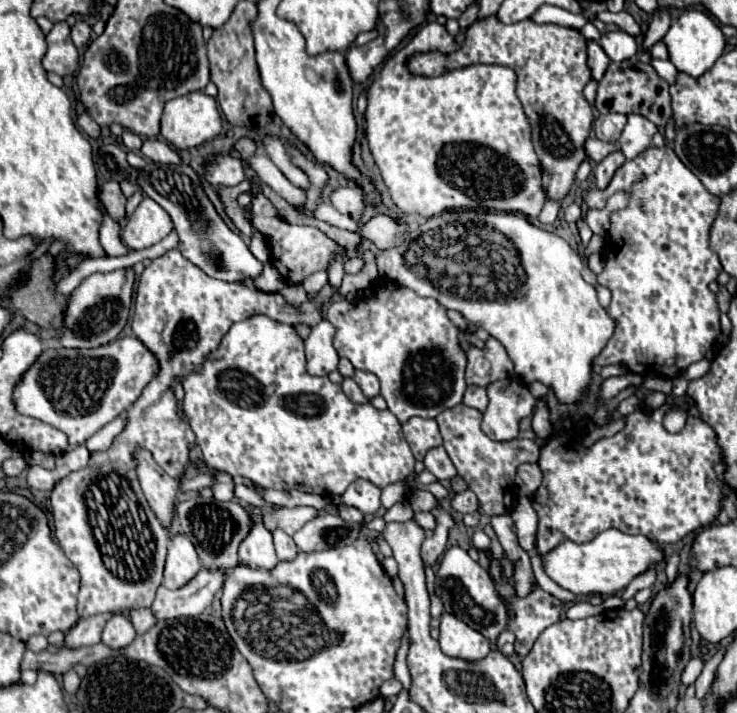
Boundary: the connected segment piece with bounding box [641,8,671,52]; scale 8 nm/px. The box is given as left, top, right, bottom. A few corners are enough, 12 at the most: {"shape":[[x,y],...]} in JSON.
{"shape":[[663,8],[653,14],[641,40],[641,52],[665,36],[671,24]]}

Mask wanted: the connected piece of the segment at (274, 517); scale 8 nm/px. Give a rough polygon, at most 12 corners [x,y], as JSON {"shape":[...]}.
{"shape":[[299,506],[263,514],[269,530],[279,526],[289,536],[321,510]]}

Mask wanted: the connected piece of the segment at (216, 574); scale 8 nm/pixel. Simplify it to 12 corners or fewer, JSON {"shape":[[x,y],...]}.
{"shape":[[201,568],[179,590],[161,586],[155,620],[197,616],[211,608],[225,568]]}

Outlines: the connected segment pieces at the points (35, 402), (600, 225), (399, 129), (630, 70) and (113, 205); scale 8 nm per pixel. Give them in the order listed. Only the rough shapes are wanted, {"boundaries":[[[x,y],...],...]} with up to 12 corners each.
{"boundaries":[[[135,336],[47,348],[19,414],[85,444],[139,398],[155,356]],[[587,210],[585,220],[593,234],[605,236],[607,210]],[[427,22],[367,90],[399,210],[537,218],[543,166],[509,66],[437,78]],[[639,56],[611,62],[595,108],[673,116],[667,82]],[[117,182],[99,188],[99,200],[113,220],[125,218],[125,202]]]}

